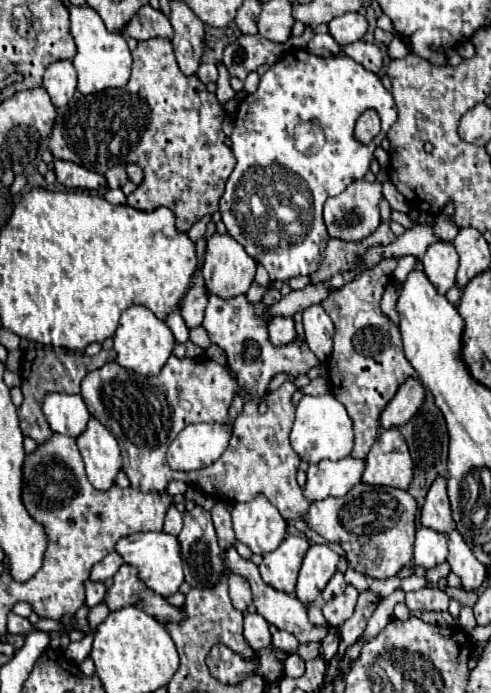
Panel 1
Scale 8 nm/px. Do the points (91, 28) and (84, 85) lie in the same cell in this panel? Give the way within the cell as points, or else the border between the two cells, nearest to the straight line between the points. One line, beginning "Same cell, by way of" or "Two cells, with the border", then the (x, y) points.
Same cell, by way of (88, 56)

